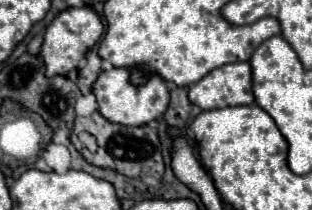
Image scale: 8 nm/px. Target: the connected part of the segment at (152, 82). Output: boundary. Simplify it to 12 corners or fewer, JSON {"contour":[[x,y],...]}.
{"contour":[[127,69],[93,83],[107,121],[137,127],[161,119],[169,89],[153,75],[143,87]]}

